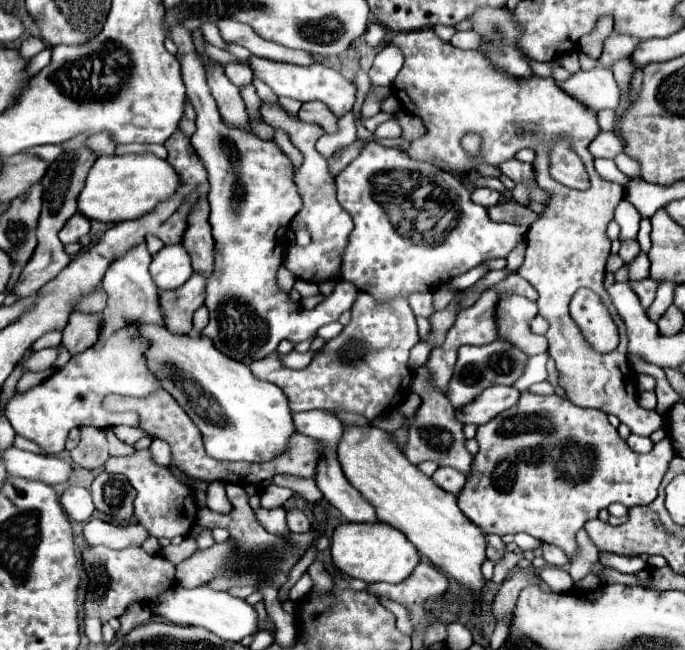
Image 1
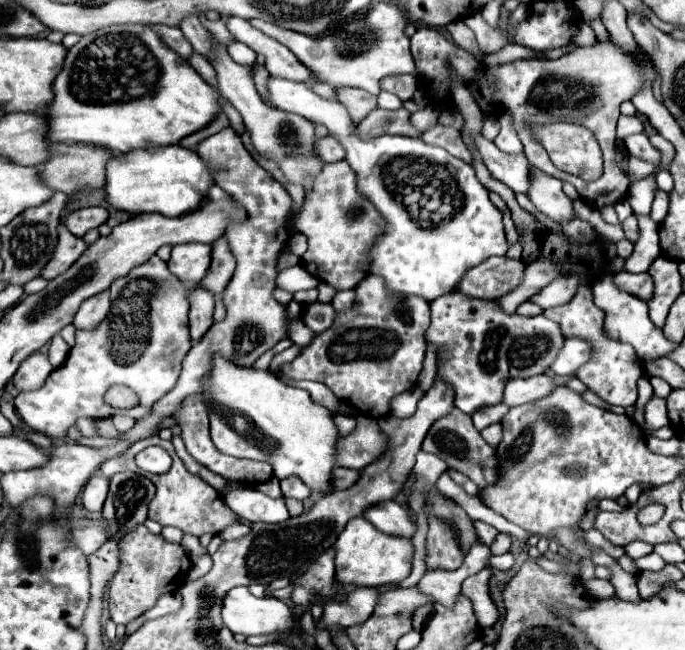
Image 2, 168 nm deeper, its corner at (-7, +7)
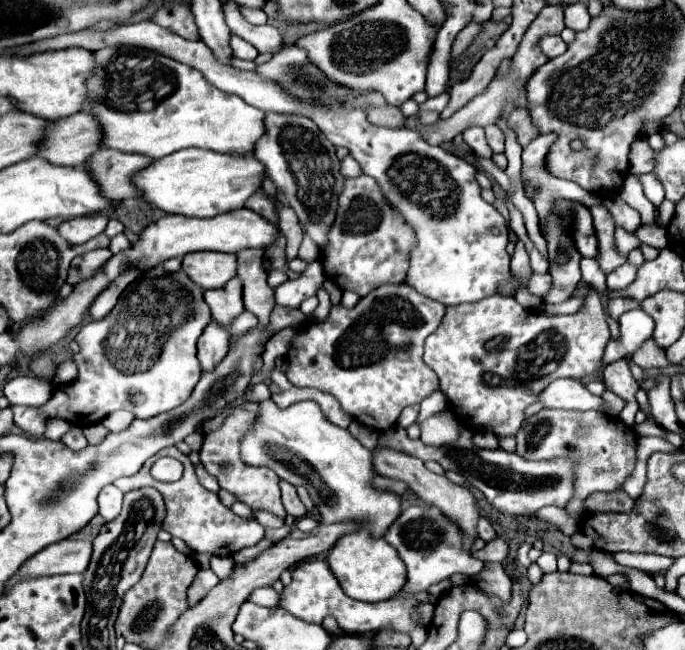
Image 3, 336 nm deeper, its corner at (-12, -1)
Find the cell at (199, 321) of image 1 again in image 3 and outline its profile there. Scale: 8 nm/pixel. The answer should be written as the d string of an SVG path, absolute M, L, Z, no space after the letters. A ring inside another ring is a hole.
M244 311L238 316L229 328L229 333L232 336L243 334L251 328L258 325L258 319L248 311Z

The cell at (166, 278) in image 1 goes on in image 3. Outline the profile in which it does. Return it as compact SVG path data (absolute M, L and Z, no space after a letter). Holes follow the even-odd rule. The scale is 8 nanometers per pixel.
M192 252L182 260L182 270L200 288L220 288L236 276L236 254L224 252Z

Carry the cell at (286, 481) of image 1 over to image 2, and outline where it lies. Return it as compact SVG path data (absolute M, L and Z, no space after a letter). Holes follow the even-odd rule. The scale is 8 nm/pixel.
M335 468L335 470L333 470L333 482L331 482L331 486L335 486L335 490L349 488L357 478L359 478L359 472L357 472L357 470Z

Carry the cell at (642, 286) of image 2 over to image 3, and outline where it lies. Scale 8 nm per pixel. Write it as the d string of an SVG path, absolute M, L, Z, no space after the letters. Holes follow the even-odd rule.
M614 298L614 300L608 302L608 314L610 314L610 318L618 320L620 314L624 314L628 310L634 310L638 306L640 306L640 302L636 302L636 300L630 300L630 298Z

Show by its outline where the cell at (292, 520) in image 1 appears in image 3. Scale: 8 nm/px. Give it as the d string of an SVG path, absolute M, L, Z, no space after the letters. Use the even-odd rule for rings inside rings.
M280 480L278 486L280 486L280 492L282 492L282 504L284 504L286 512L296 516L296 518L302 518L306 514L306 508L304 508L304 504L298 498L296 488L292 484L288 484L288 482L282 482L282 480Z

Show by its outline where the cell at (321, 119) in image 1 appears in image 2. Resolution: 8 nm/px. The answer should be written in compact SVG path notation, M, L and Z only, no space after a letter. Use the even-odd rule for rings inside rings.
M337 88L335 100L347 108L353 124L359 124L371 110L377 108L377 98L359 88Z

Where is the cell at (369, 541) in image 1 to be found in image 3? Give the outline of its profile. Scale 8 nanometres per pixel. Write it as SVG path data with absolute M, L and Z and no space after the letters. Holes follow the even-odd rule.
M358 528L336 542L336 548L328 552L326 558L332 574L336 576L342 590L354 600L362 602L382 602L396 596L406 584L406 566L396 554L396 550L384 540L374 540L366 528Z

